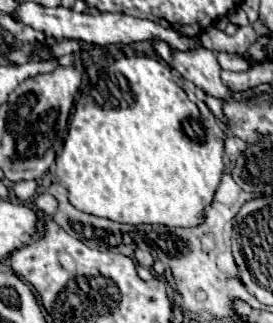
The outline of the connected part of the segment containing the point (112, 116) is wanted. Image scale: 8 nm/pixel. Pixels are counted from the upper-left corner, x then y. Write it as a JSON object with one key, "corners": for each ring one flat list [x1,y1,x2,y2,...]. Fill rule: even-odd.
{"corners":[[125,56,97,70,79,90,69,134,57,158,57,178,67,188,69,202,81,212,123,224,195,226,203,222,203,212,215,194,224,194,226,198,234,196,234,203,240,201,240,207,255,198,255,194,243,192,229,173,223,176,223,122,217,120,194,93,188,97,193,98,198,108,187,98,183,88,175,84,171,68,147,56]]}

